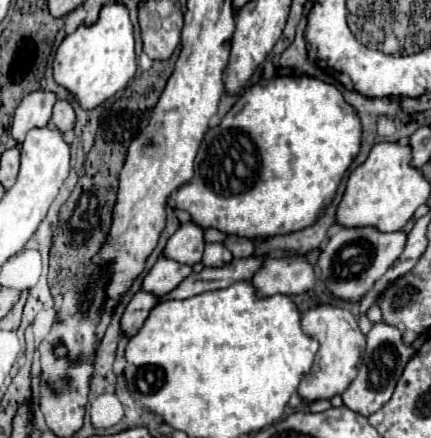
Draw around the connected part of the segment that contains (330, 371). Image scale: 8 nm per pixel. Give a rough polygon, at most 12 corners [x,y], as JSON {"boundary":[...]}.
{"boundary":[[319,305],[301,315],[319,341],[315,367],[297,393],[329,401],[355,379],[365,335],[347,309]]}

